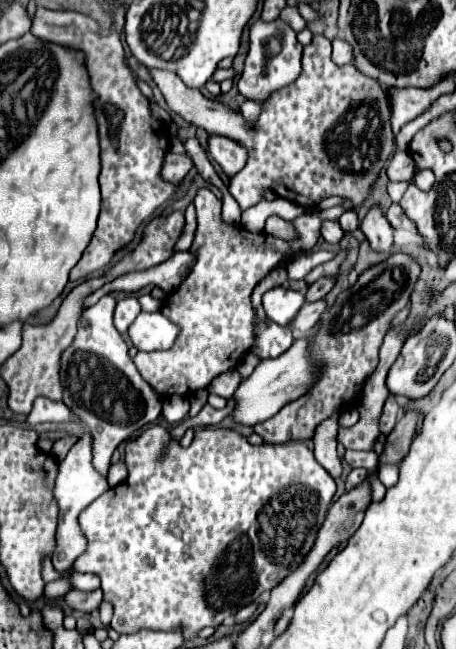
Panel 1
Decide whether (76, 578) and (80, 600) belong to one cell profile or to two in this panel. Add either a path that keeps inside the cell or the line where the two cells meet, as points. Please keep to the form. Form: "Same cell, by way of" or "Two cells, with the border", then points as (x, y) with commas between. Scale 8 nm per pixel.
Two cells, with the border (73, 589), (82, 591), (93, 591), (101, 588)

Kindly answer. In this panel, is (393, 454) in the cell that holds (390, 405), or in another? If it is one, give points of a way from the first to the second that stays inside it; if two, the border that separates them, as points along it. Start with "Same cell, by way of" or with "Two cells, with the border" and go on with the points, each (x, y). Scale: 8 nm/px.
Two cells, with the border (387, 436), (394, 430), (394, 427), (397, 425), (397, 422), (399, 421), (399, 418), (401, 418), (401, 414), (403, 414), (404, 412)

